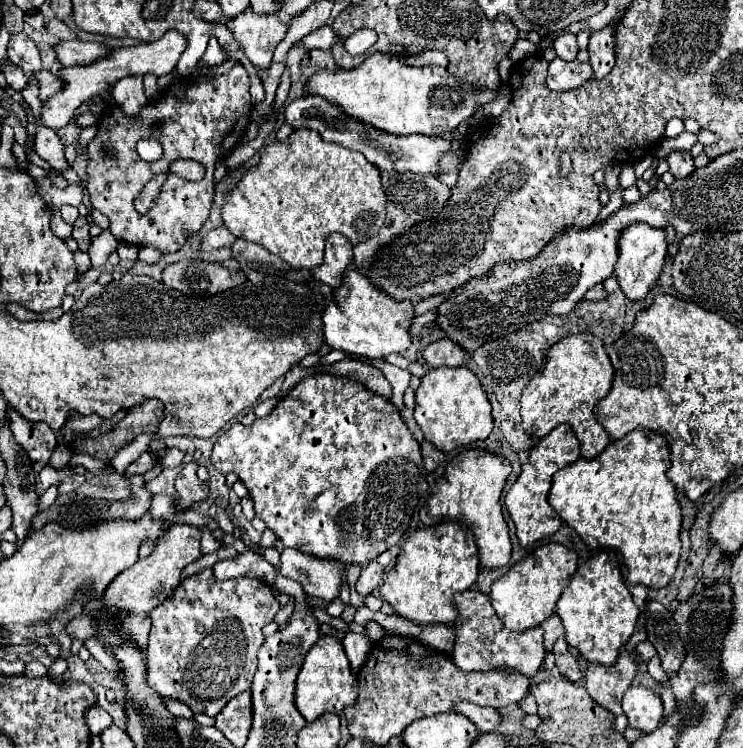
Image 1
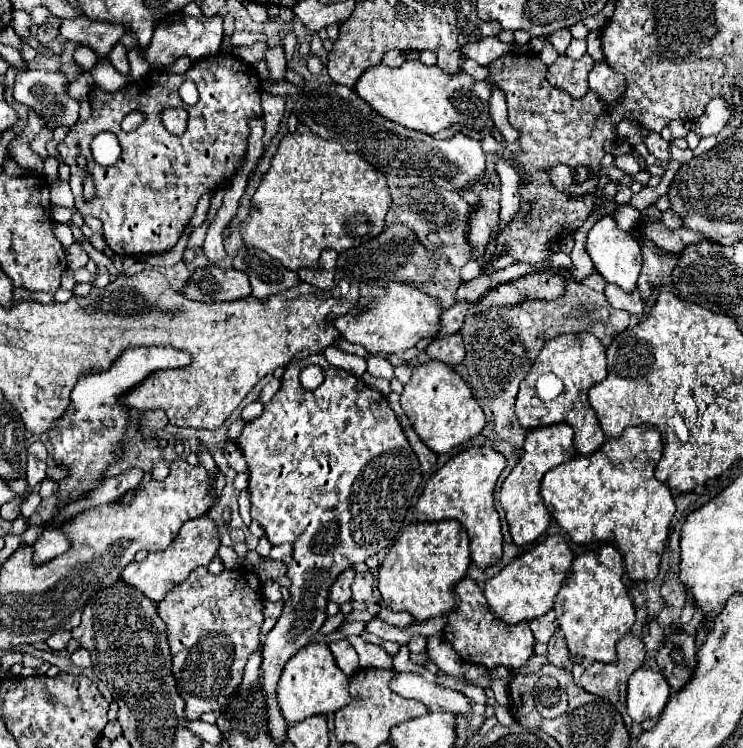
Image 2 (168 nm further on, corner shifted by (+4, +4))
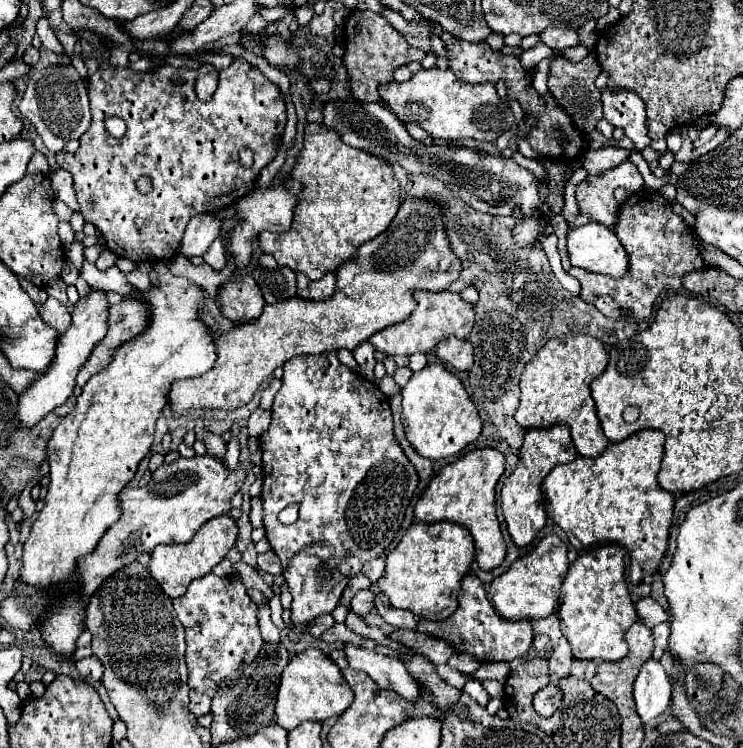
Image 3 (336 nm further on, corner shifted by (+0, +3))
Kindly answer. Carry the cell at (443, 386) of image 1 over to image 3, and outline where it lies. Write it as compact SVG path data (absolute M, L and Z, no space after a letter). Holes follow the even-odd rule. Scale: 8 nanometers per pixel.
M442 363L426 365L422 371L410 377L402 389L402 423L408 441L420 455L432 461L458 455L462 449L474 443L482 431L482 419L462 381Z

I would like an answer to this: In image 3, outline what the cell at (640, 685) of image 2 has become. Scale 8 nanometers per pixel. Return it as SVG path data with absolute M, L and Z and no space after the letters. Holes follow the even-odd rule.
M650 659L642 665L634 681L634 701L642 723L654 721L670 705L672 685L664 667Z

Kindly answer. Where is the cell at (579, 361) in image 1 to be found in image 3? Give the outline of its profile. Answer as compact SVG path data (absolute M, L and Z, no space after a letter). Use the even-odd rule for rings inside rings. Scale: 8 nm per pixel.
M570 335L570 337L562 337L562 339L550 339L536 355L534 359L526 365L522 379L520 379L520 405L516 409L514 419L518 421L518 425L522 429L534 429L534 427L552 427L552 425L568 425L570 433L572 433L572 441L576 445L576 451L582 457L598 457L606 445L608 439L602 431L602 425L598 421L596 415L596 407L594 407L594 399L590 397L590 381L596 379L598 375L604 373L608 365L608 353L602 345L602 341L594 339L594 337L586 337L586 335Z

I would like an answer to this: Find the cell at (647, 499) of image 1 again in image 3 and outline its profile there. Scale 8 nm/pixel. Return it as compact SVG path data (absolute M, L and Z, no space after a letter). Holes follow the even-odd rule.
M642 429L630 435L624 441L610 443L606 451L596 457L576 457L572 463L558 465L550 471L550 475L542 483L544 505L552 521L566 531L570 543L576 549L616 543L630 553L630 583L638 585L646 575L656 573L664 551L668 547L668 529L672 523L674 497L666 489L662 489L656 481L656 473L660 469L660 461L664 457L664 433L658 429Z

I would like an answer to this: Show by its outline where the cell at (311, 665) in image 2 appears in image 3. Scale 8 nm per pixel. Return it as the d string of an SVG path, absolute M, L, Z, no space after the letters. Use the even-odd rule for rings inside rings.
M306 649L290 659L284 667L276 697L276 723L286 731L292 731L304 721L324 721L334 715L342 715L354 699L350 685L342 679L340 667L324 655L320 649Z

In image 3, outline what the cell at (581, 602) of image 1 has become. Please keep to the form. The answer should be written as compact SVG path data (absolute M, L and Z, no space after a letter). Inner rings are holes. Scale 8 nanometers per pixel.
M616 543L594 547L582 553L568 569L562 583L562 603L558 609L560 629L568 639L576 659L618 661L628 653L624 633L638 621L636 607L624 579L624 549Z

